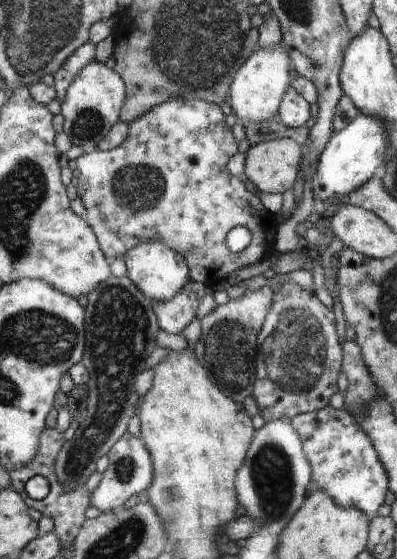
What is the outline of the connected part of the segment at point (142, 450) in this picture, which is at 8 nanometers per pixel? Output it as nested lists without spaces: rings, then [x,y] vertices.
[[[126,432],[118,442],[113,444],[107,455],[109,456],[109,466],[102,474],[103,484],[98,485],[99,492],[95,492],[95,500],[91,500],[91,506],[97,507],[103,513],[125,504],[133,494],[147,492],[154,483],[153,458],[141,437],[136,438]]]

